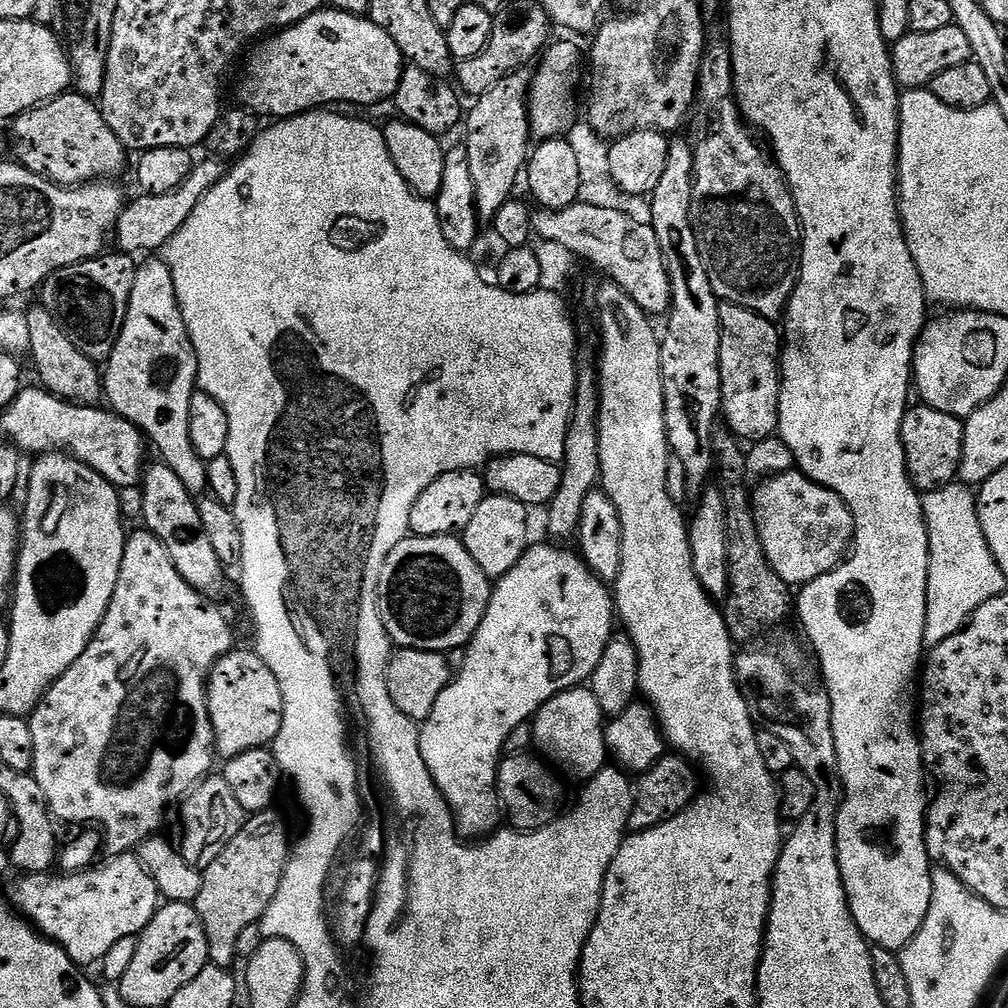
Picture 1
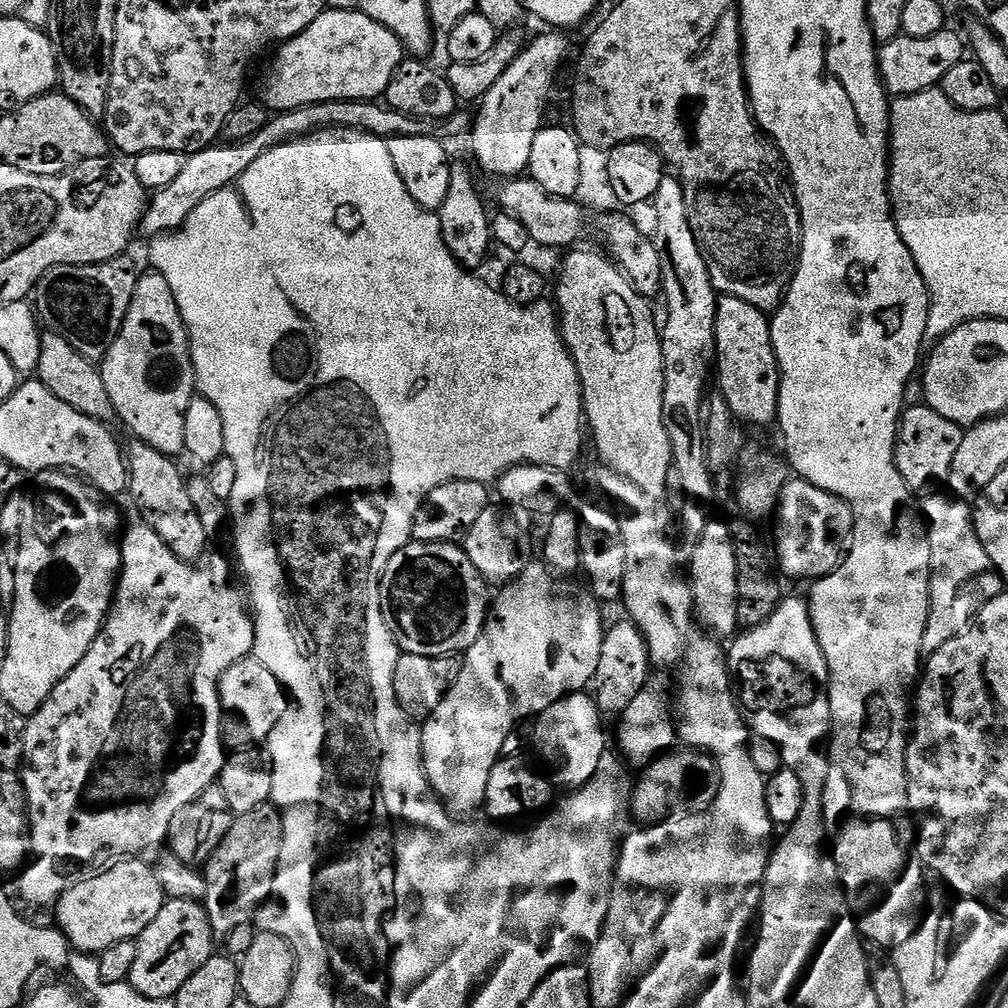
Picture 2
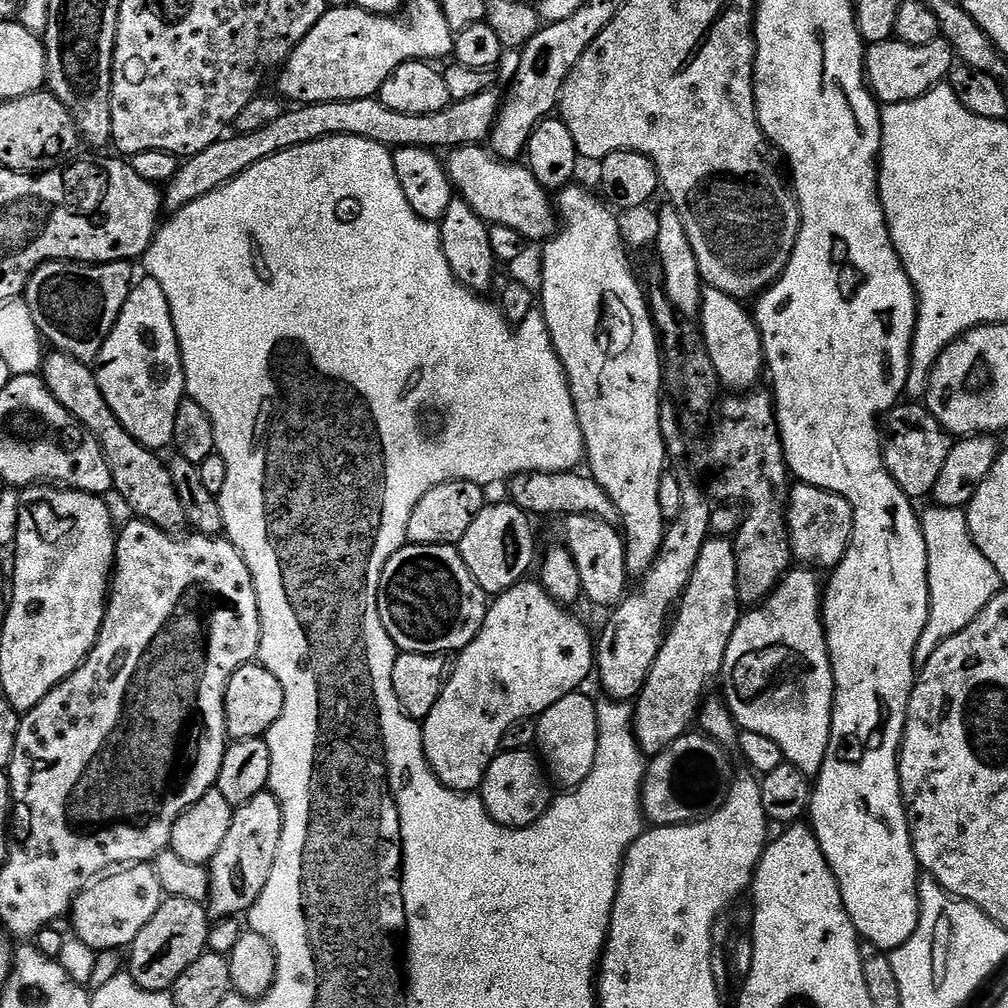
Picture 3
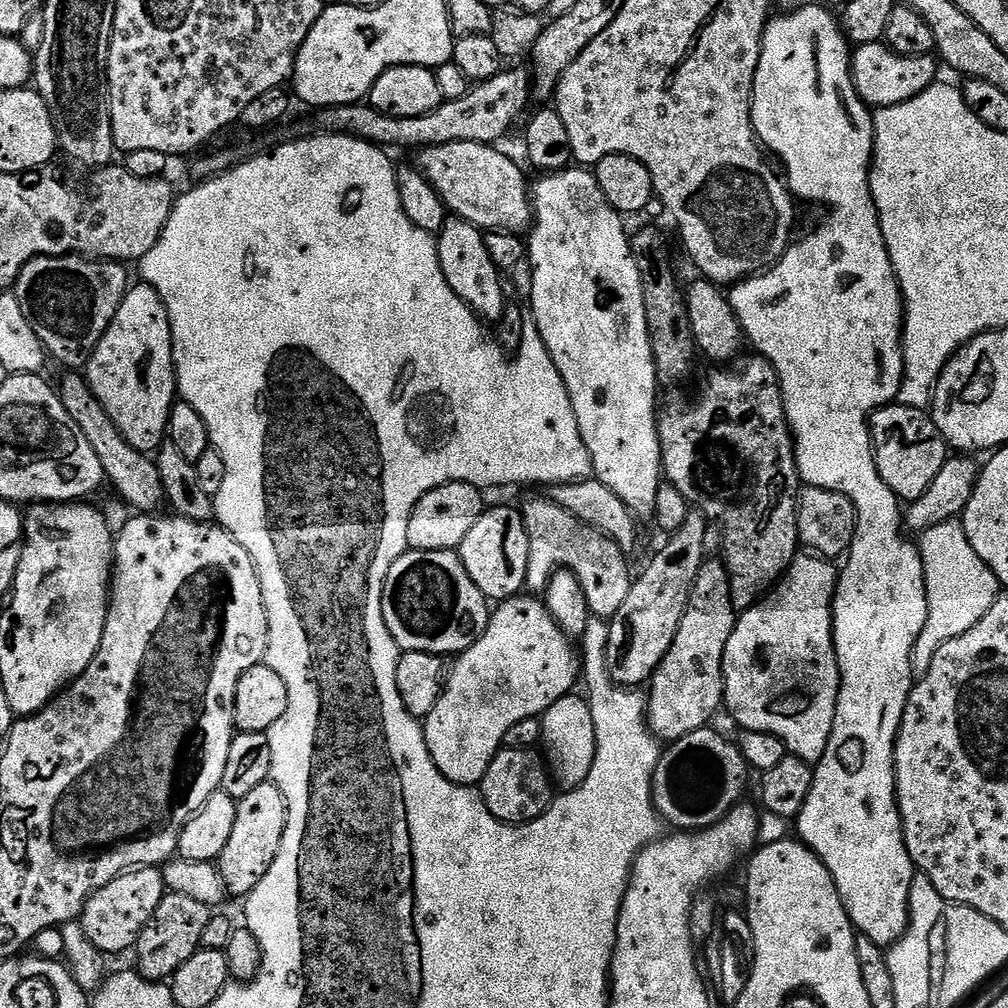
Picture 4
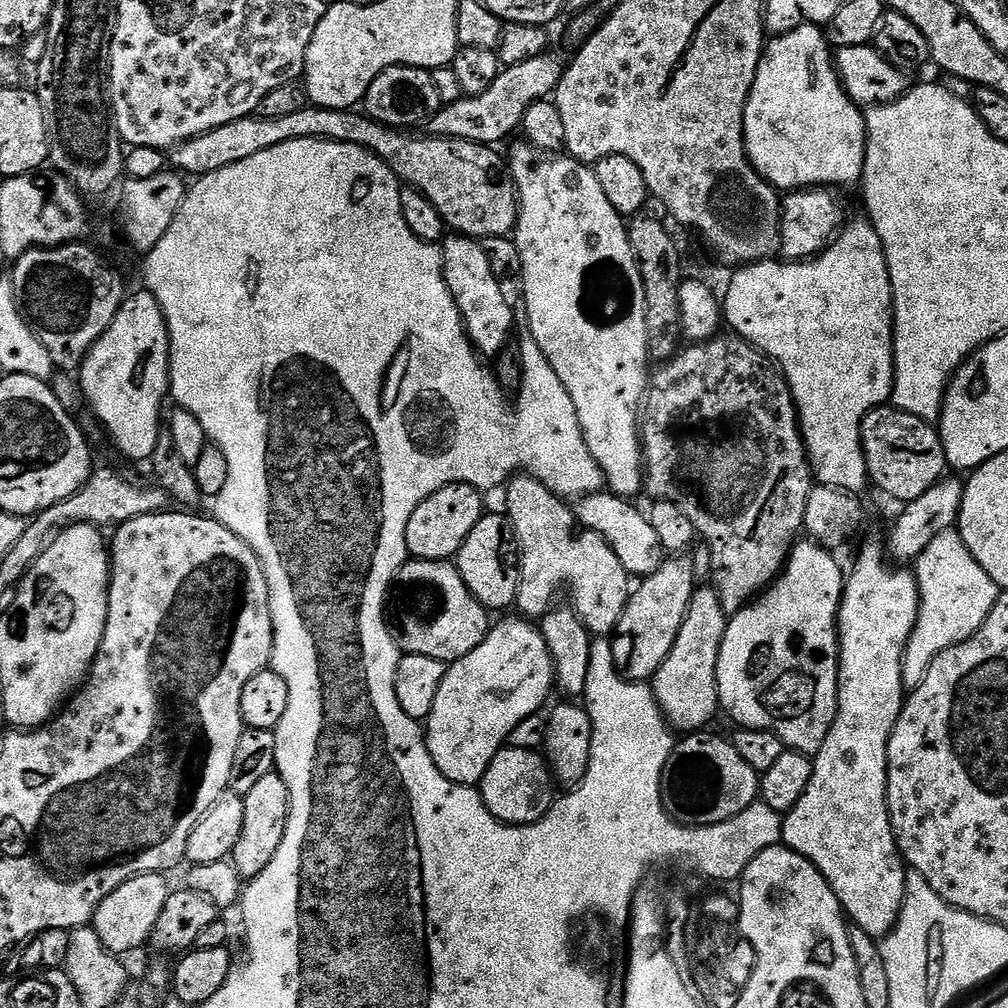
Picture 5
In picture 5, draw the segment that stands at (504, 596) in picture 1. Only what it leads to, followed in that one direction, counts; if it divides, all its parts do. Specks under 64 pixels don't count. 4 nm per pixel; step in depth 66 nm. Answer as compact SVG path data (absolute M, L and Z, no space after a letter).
M519 615L516 616L510 617L509 620L500 620L497 624L495 621L489 627L486 638L481 644L474 646L474 650L470 650L470 654L466 654L461 660L453 660L447 665L442 678L442 686L438 686L438 698L434 698L434 710L430 710L426 721L426 739L430 754L434 758L434 766L438 766L440 773L446 778L450 778L450 782L455 784L463 784L465 786L479 785L481 778L486 774L486 766L490 766L494 754L498 754L500 749L508 744L508 735L512 733L514 726L518 726L518 722L522 722L522 718L530 718L537 715L541 711L540 707L547 702L548 695L554 692L556 683L555 666L552 664L550 650L546 646L546 638L540 633L539 627L531 619L521 618Z

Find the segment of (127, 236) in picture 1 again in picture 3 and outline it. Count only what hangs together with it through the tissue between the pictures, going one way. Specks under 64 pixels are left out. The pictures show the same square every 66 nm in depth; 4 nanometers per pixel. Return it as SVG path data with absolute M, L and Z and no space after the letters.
M489 90L482 94L474 94L474 98L450 103L446 110L438 110L438 114L398 114L398 110L382 106L379 98L371 96L357 100L302 104L284 111L282 118L276 119L271 126L265 126L263 130L254 130L254 134L229 135L214 142L214 146L206 146L202 154L187 157L177 167L176 177L168 181L163 189L162 204L169 213L181 212L190 202L218 190L223 184L228 184L246 170L250 170L250 166L294 146L302 146L306 142L314 142L327 136L366 138L389 150L406 146L451 150L465 148L468 144L483 145L491 137L501 103L501 93Z

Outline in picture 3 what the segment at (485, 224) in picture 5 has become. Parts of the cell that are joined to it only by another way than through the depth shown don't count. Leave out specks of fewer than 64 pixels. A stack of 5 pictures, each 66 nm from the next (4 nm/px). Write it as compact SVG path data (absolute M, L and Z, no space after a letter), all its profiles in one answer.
M468 144L447 153L446 167L455 195L466 201L485 224L509 227L524 242L544 242L556 235L558 212L553 201L548 201L549 189L543 188L523 163L502 160L487 147Z

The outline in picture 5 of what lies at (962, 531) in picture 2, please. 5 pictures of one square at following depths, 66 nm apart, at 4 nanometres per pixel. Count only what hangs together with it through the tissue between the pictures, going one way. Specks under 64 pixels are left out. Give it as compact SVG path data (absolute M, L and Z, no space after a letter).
M956 530L938 534L938 538L930 542L924 555L914 562L914 575L920 588L920 613L904 647L904 686L908 690L918 687L922 678L926 678L930 662L934 662L942 650L966 642L983 626L1002 594L990 574L978 566L974 554L970 554Z

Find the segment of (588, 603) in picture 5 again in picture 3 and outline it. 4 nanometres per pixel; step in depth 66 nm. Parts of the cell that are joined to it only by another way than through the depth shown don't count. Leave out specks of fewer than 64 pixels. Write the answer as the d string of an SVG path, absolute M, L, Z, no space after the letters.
M569 516L565 524L568 525L564 528L563 543L578 566L578 574L582 574L584 596L601 604L605 610L611 609L625 599L624 587L630 579L628 554L621 529L593 516Z

